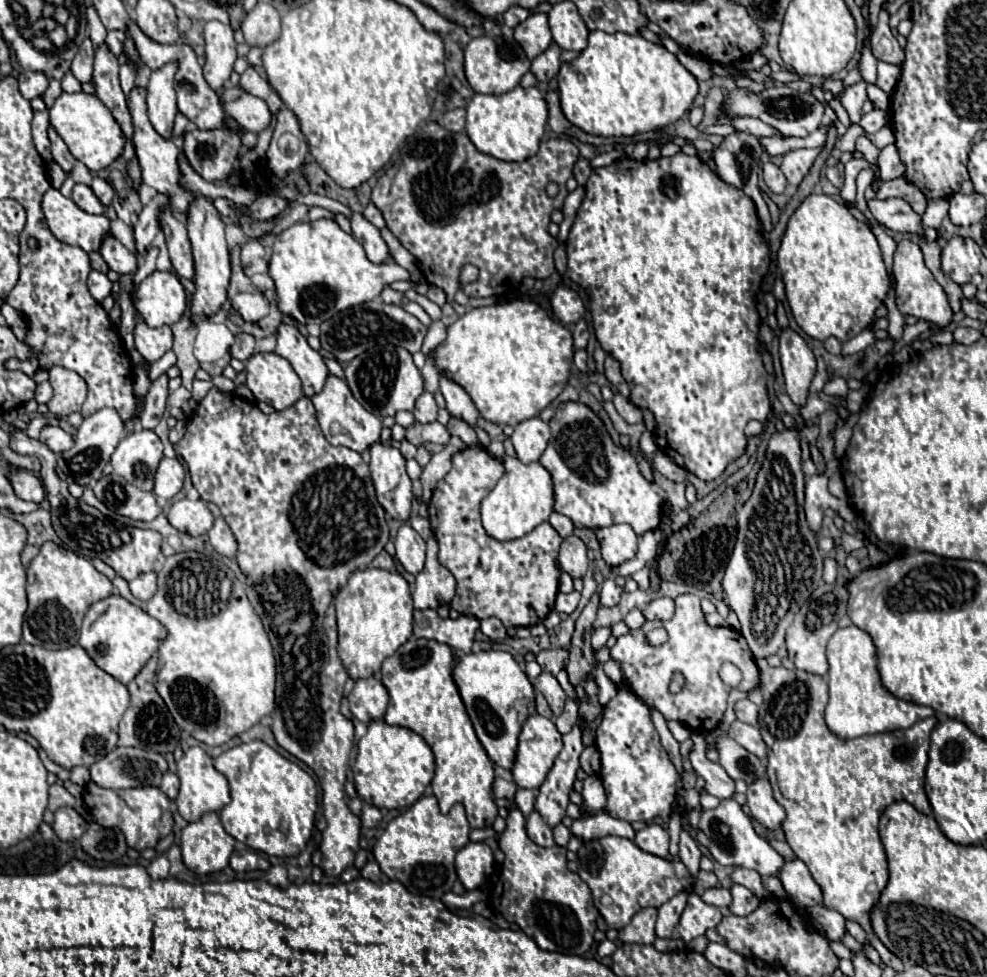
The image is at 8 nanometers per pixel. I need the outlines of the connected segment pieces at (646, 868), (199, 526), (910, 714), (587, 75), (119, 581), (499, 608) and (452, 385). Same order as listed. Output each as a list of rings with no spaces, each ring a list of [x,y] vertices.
[[[605,836],[599,840],[583,842],[579,848],[577,874],[591,888],[595,906],[605,918],[605,922],[609,924],[609,928],[615,928],[615,930],[621,930],[623,926],[627,926],[633,914],[637,914],[641,908],[647,908],[647,906],[659,908],[661,904],[671,900],[675,894],[687,890],[693,884],[693,876],[683,862],[679,860],[669,862],[665,858],[643,852],[631,840],[619,838],[619,836]]]
[[[188,472],[183,489],[191,489],[191,498],[173,501],[173,506],[167,514],[169,524],[175,526],[179,532],[185,532],[189,536],[203,536],[213,526],[213,514],[209,512],[207,502],[200,500],[200,495],[193,486]]]
[[[853,624],[839,628],[827,644],[827,660],[829,704],[825,708],[825,722],[839,738],[857,738],[865,734],[909,728],[915,722],[933,716],[933,710],[929,706],[905,702],[885,690],[877,670],[877,648],[873,644],[873,638],[865,630],[859,630]]]
[[[595,30],[589,34],[587,48],[569,64],[561,64],[559,70],[559,96],[565,118],[593,136],[633,136],[675,124],[693,104],[699,84],[697,78],[661,44],[649,42],[643,36],[631,36],[625,32],[607,34]]]
[[[117,575],[112,583],[114,586],[117,586],[119,594],[123,596],[123,598],[129,600],[129,602],[133,602],[133,604],[137,604],[137,606],[143,606],[143,602],[139,602],[139,600],[137,600],[137,598],[134,598],[131,594],[128,587],[128,582],[126,580],[123,580],[123,578]]]
[[[467,446],[453,454],[451,458],[451,470],[437,482],[433,490],[433,498],[429,502],[429,522],[431,530],[439,542],[439,564],[443,564],[457,580],[457,596],[451,600],[451,608],[459,614],[475,616],[479,620],[483,618],[499,618],[503,626],[533,626],[547,618],[547,614],[553,610],[555,596],[559,592],[559,576],[561,568],[557,566],[557,554],[563,538],[557,534],[557,530],[543,522],[523,538],[515,538],[511,542],[495,542],[481,524],[479,504],[481,500],[495,488],[497,480],[503,476],[505,466],[501,460],[493,458],[487,448],[483,446]]]
[[[439,372],[439,390],[445,396],[447,410],[451,416],[465,418],[469,424],[475,424],[479,412],[471,400],[471,396],[457,382],[447,378],[443,372]]]

